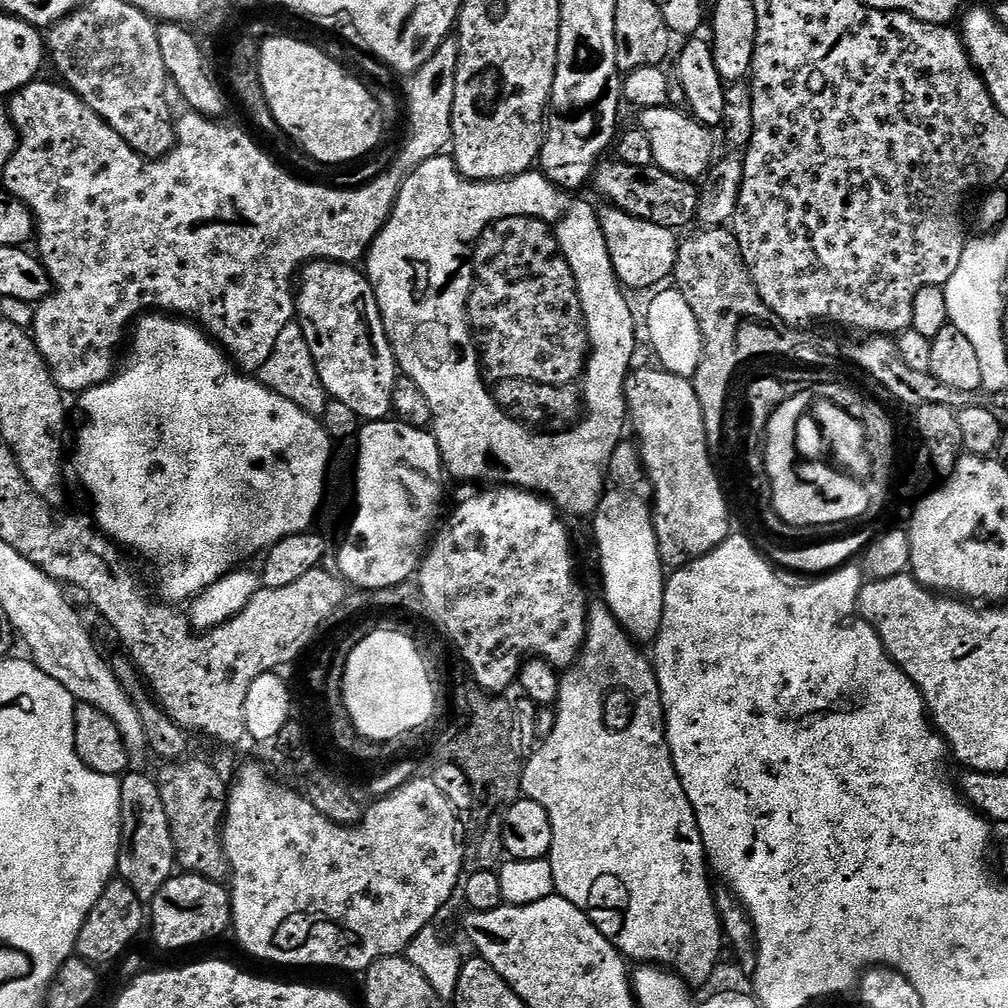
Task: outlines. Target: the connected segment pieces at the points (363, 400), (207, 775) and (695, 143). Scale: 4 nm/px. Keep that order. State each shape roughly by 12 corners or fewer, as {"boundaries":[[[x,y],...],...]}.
{"boundaries":[[[305,264],[295,319],[329,397],[387,420],[398,375],[372,284]],[[208,764],[158,775],[176,863],[227,881],[228,788]],[[667,104],[643,109],[653,165],[693,182],[714,163],[713,133]]]}

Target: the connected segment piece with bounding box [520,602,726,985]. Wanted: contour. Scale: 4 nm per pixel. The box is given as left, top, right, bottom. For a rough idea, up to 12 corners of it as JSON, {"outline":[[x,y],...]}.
{"outline":[[603,603],[525,797],[629,961],[726,939],[653,661]]}

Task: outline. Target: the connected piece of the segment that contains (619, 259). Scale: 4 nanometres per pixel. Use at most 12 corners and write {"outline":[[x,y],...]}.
{"outline":[[613,205],[597,211],[611,264],[629,291],[675,271],[677,233]]}

